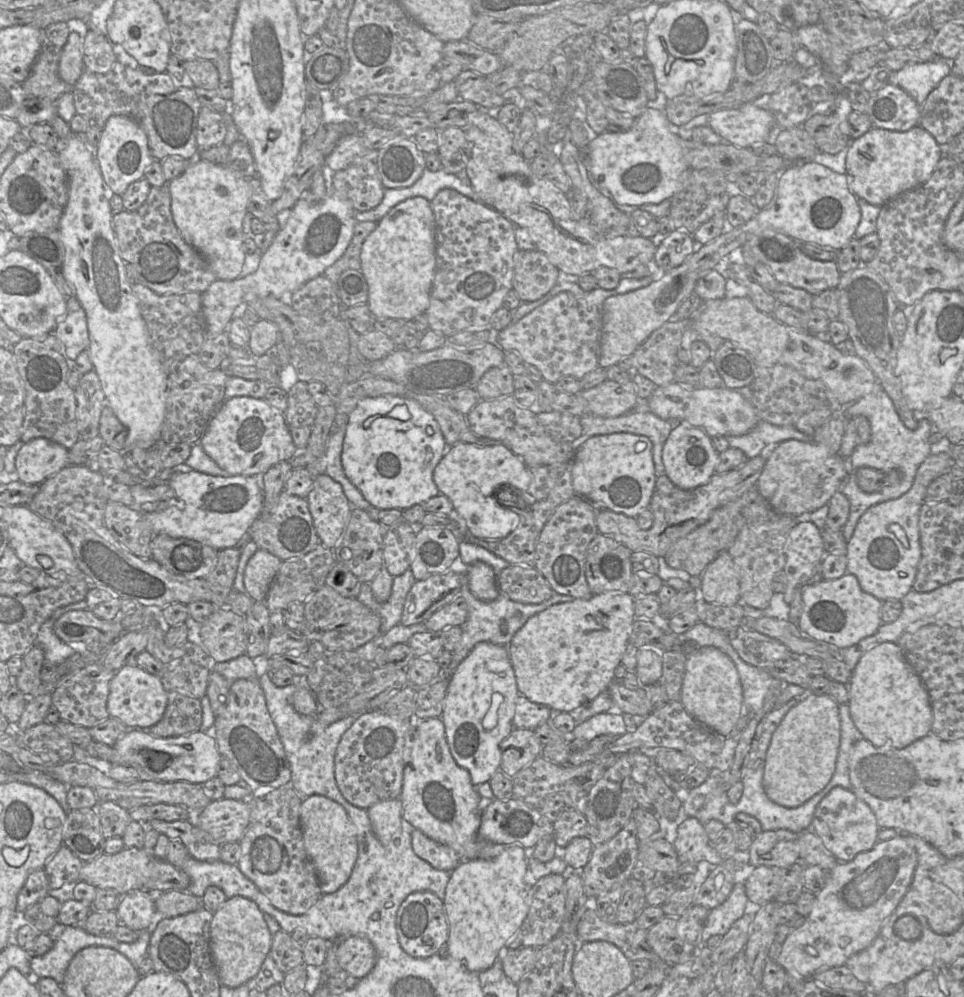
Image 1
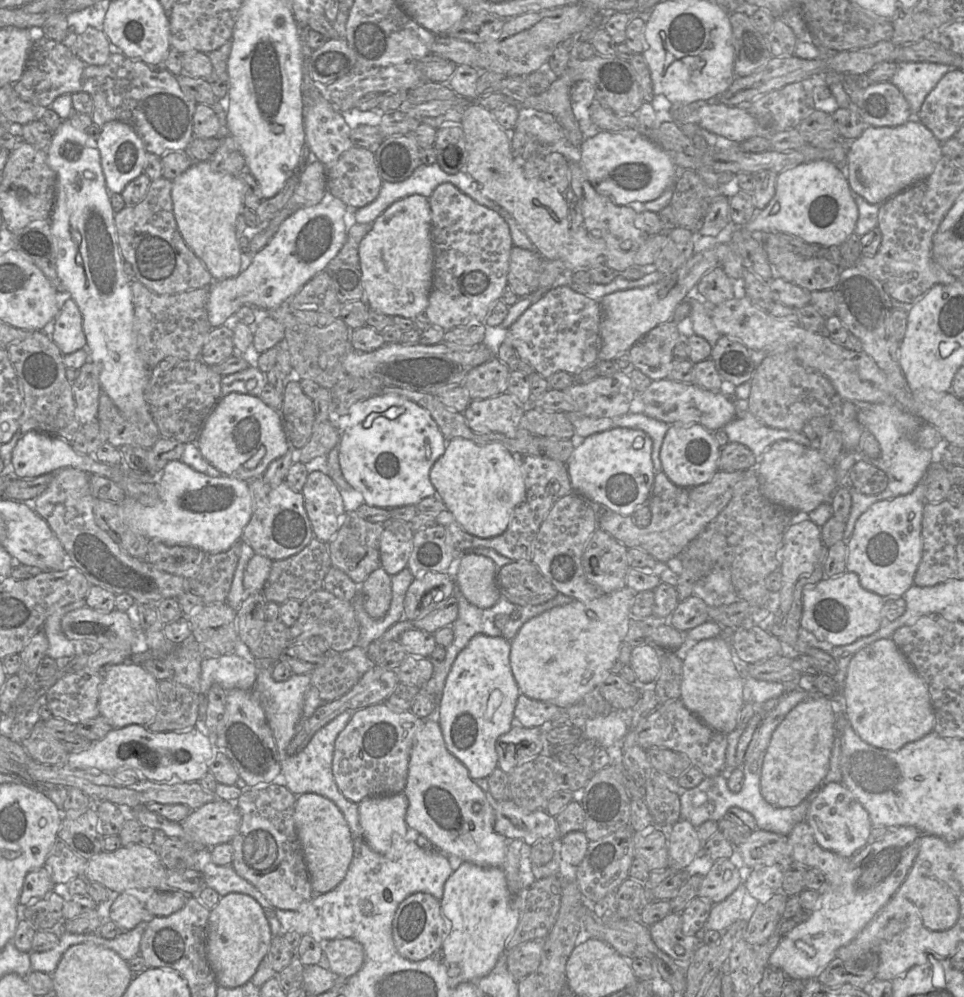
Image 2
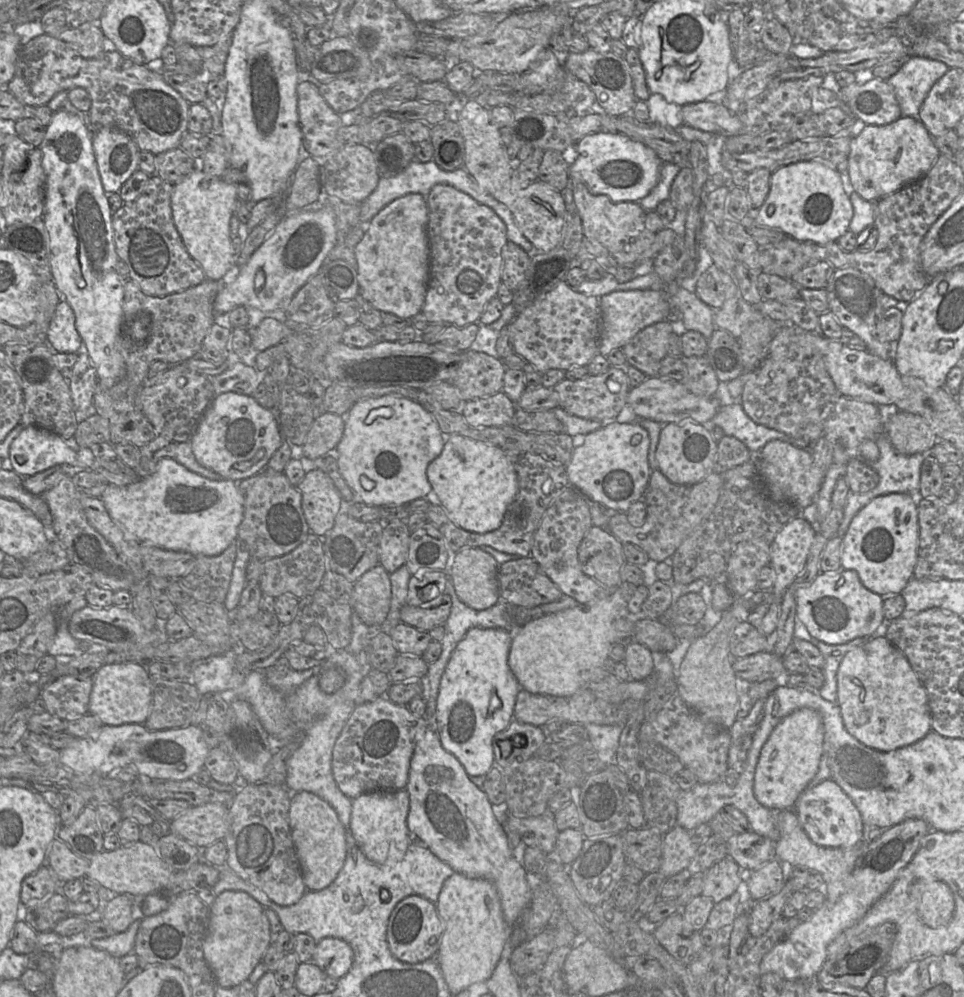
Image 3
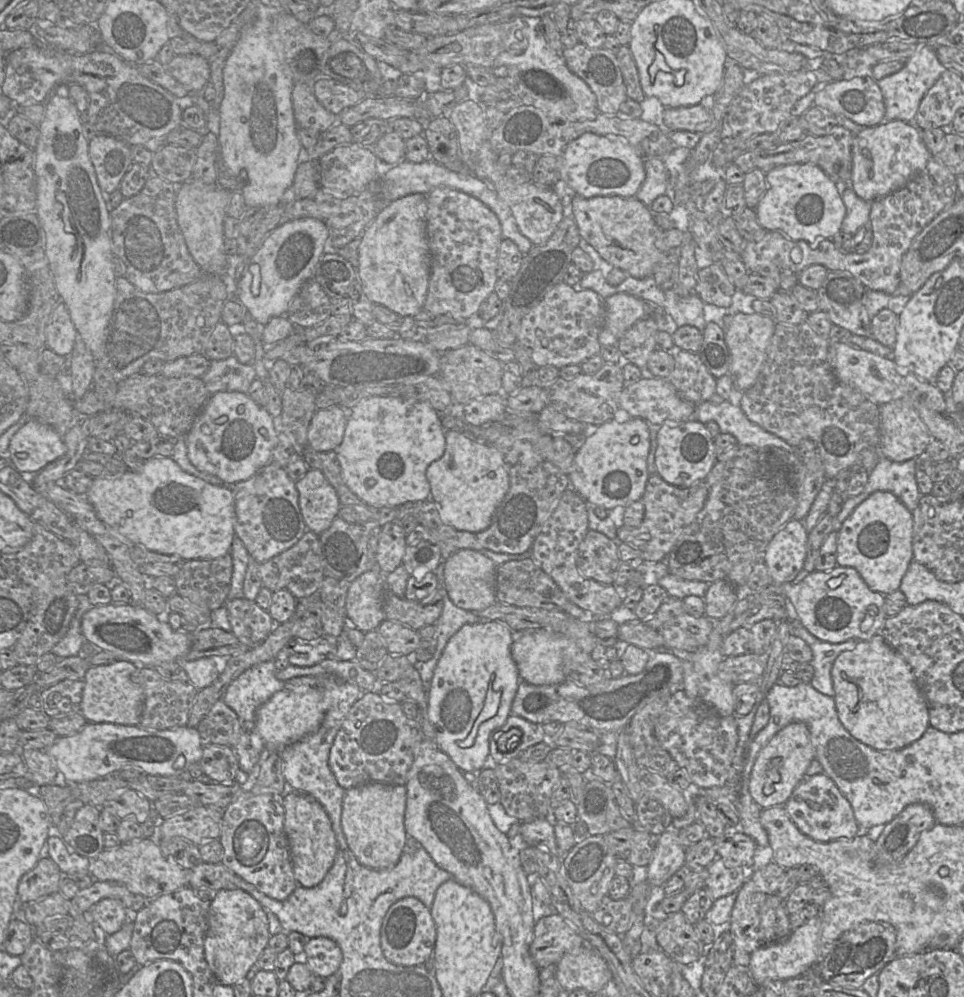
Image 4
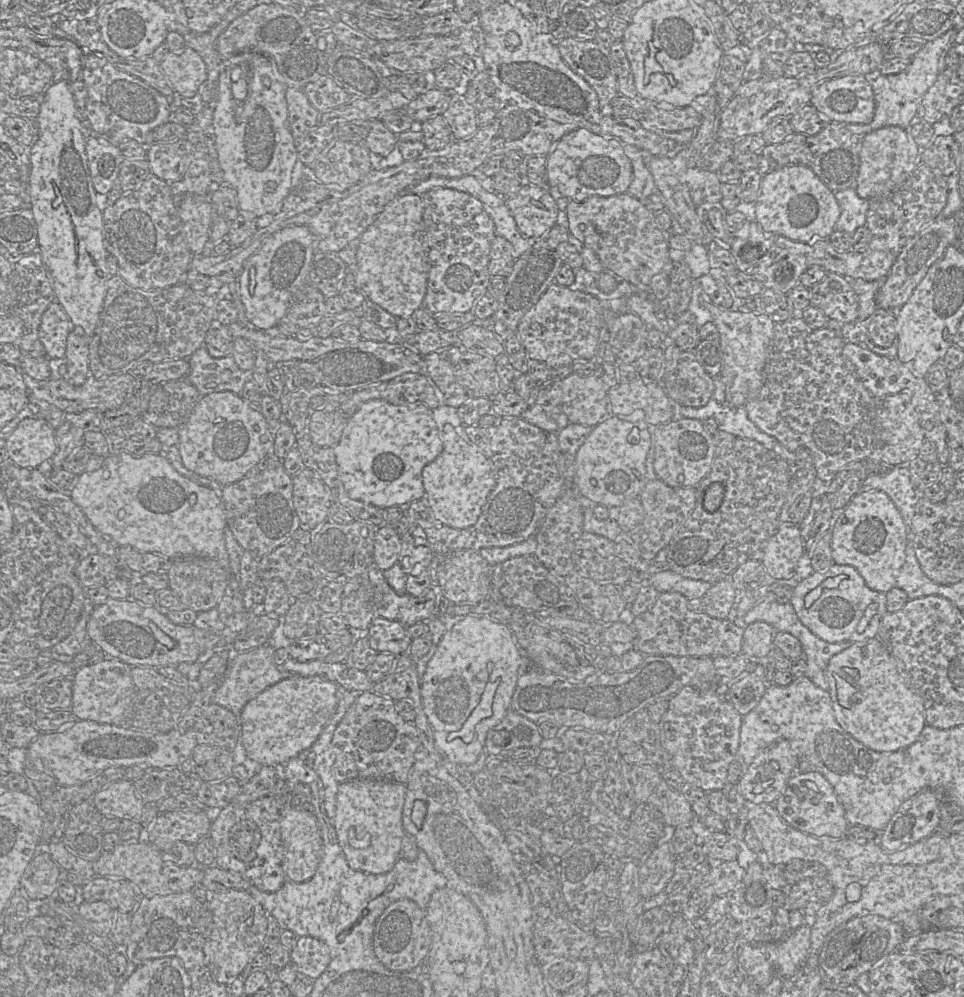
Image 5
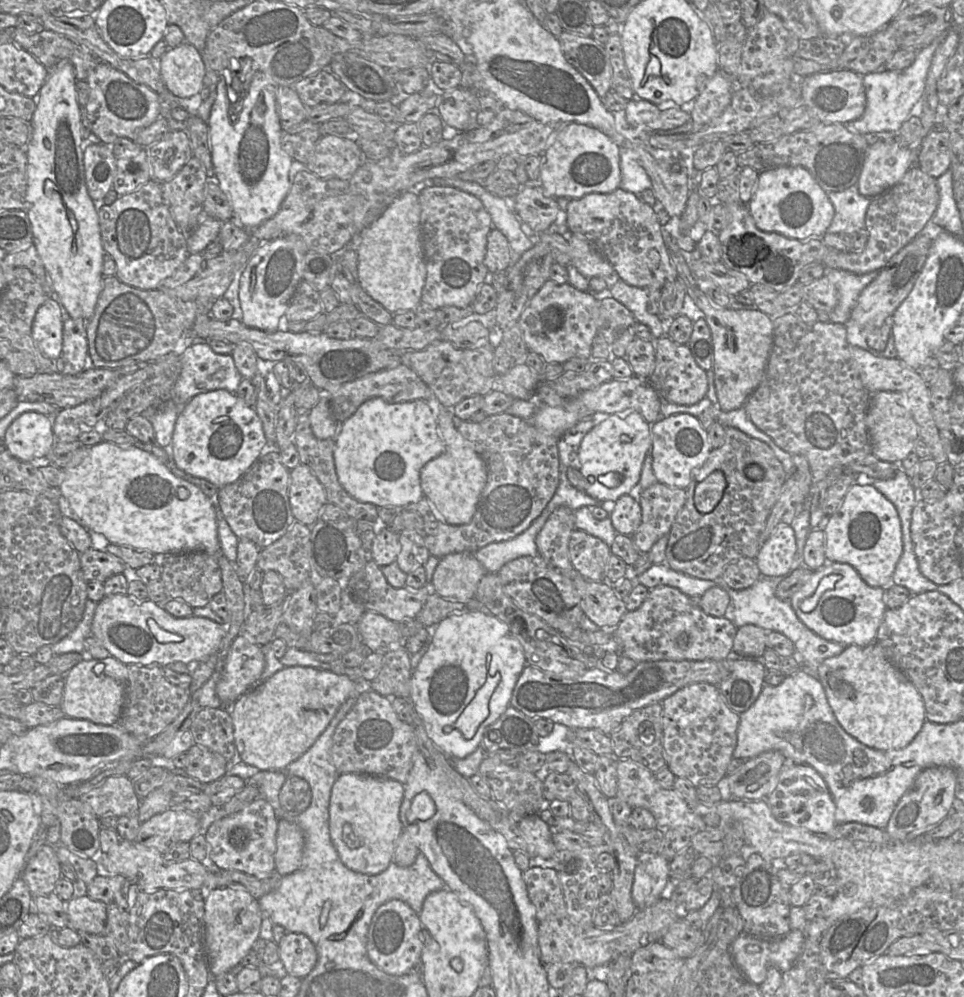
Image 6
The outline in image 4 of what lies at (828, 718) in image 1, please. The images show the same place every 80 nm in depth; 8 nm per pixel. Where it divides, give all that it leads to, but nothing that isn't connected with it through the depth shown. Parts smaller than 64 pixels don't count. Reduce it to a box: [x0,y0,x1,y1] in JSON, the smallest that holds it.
[749,722,815,808]

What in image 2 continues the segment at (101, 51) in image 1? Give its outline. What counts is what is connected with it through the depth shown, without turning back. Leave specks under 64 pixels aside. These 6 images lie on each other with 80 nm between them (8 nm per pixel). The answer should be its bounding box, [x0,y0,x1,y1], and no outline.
[74,26,111,65]

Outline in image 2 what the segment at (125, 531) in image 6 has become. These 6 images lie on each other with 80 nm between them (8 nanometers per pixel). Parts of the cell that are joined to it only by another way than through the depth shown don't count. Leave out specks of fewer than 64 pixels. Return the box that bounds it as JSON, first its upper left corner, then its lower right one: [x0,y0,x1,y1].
[119,460,252,554]

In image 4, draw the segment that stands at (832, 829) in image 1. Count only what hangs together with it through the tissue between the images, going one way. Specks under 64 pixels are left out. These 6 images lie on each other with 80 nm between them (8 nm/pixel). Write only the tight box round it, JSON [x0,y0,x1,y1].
[784,773,862,842]

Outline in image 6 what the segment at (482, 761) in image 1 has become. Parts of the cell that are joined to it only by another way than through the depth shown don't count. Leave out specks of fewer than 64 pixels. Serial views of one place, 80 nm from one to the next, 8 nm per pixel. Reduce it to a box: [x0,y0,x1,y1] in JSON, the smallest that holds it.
[409,611,526,759]

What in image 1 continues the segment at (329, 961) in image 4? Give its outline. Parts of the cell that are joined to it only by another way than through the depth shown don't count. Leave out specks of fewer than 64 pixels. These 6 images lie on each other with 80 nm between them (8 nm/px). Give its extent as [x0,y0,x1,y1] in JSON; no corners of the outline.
[335,937,377,980]

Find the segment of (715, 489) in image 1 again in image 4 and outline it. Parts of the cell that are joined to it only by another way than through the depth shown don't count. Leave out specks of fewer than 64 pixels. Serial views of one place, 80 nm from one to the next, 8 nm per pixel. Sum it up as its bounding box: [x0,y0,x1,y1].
[617,474,708,562]

